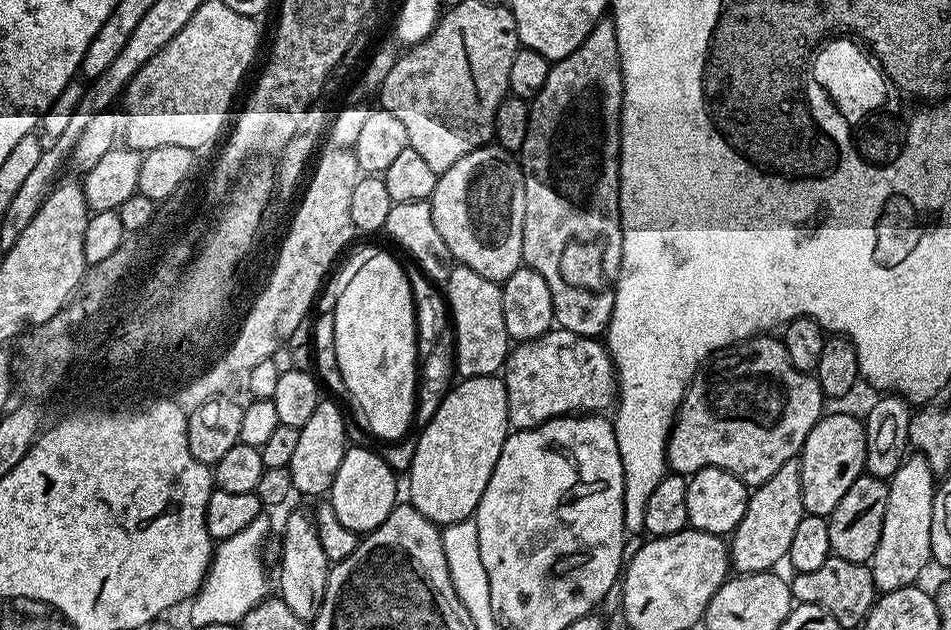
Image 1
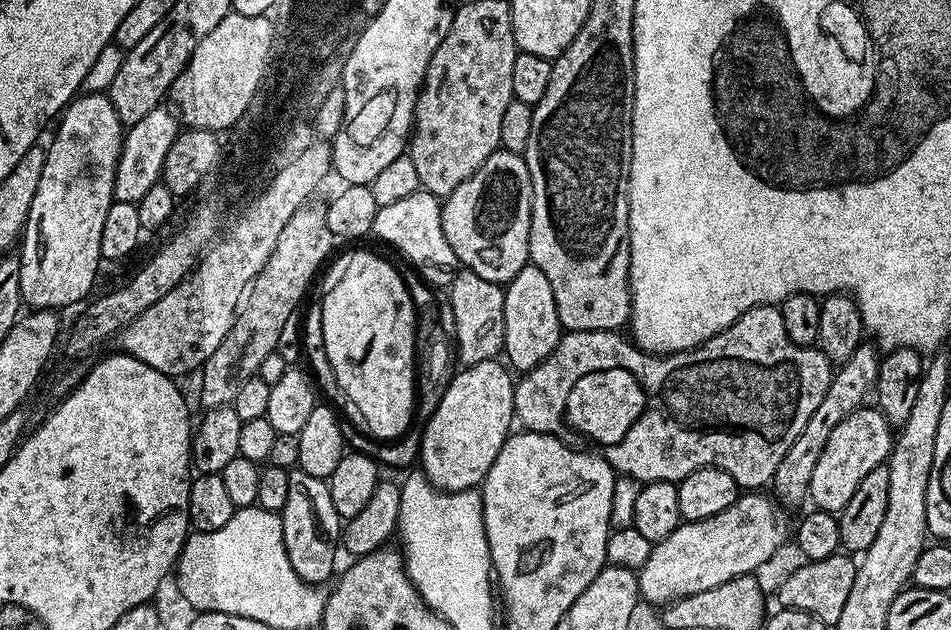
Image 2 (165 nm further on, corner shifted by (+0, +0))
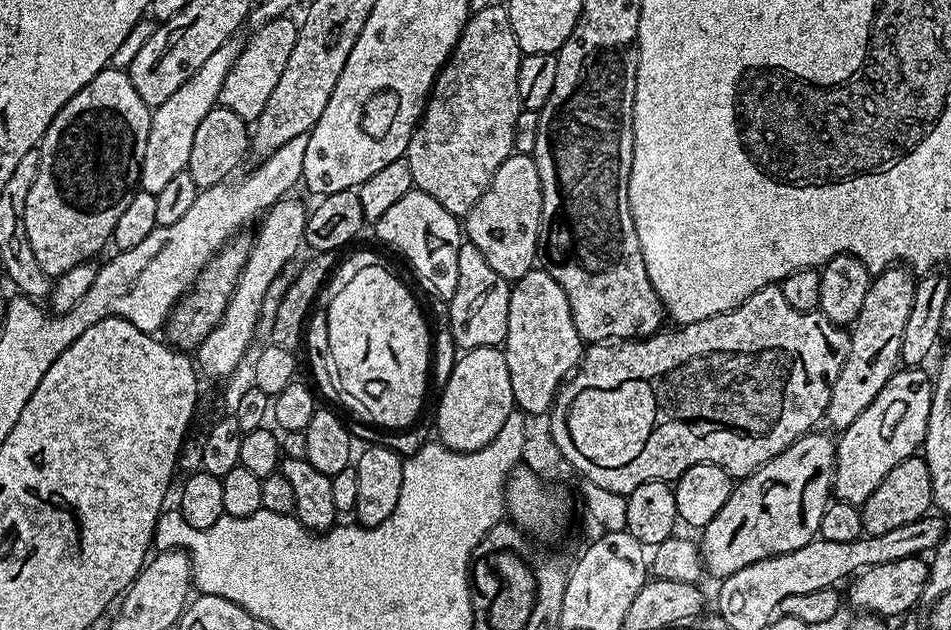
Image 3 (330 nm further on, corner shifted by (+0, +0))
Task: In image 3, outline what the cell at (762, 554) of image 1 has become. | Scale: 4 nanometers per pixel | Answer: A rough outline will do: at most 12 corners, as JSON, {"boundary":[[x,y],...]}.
{"boundary":[[904,266],[872,276],[850,325],[826,424],[837,433],[898,371],[915,289]]}

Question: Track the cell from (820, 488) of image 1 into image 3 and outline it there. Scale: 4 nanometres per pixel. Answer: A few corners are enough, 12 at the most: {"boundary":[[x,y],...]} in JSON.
{"boundary":[[901,367],[835,441],[832,490],[861,505],[917,455],[934,380]]}

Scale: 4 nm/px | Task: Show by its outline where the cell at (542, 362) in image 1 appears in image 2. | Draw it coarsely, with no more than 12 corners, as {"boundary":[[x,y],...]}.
{"boundary":[[779,307],[685,352],[565,331],[527,431],[771,485],[834,375]]}

